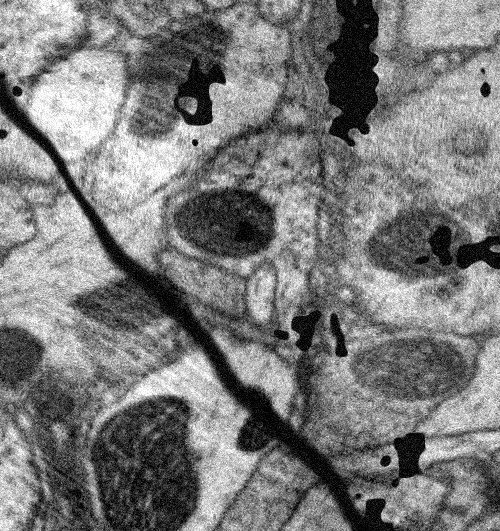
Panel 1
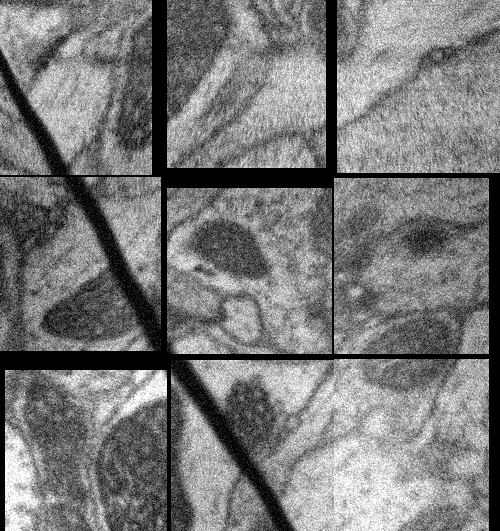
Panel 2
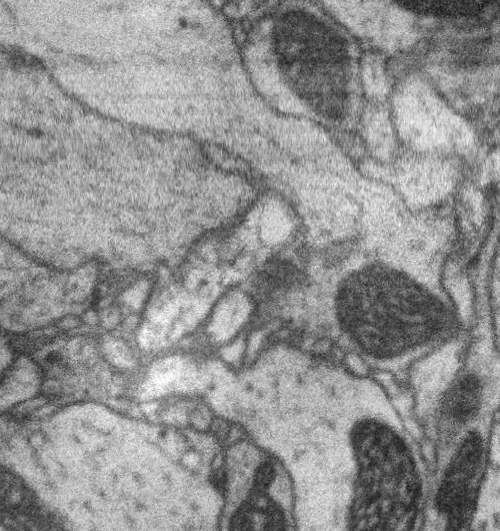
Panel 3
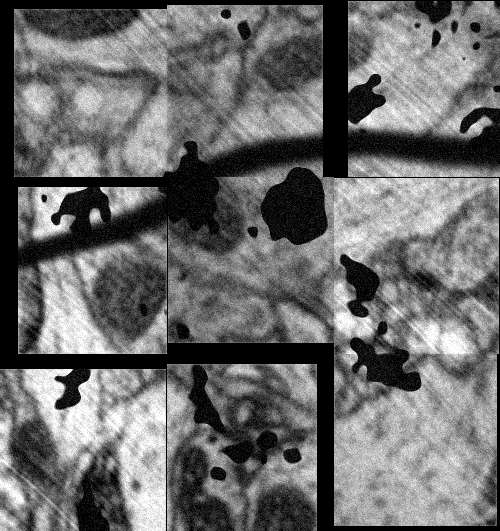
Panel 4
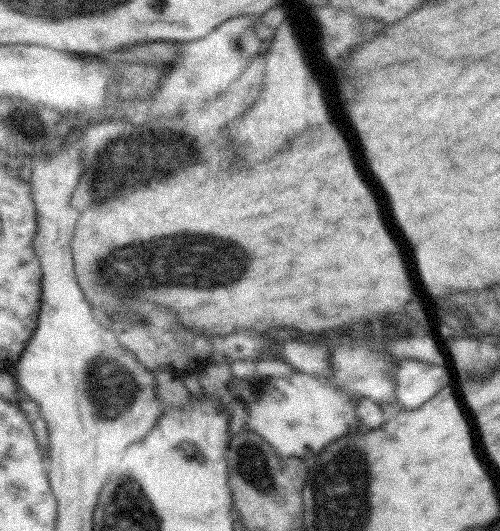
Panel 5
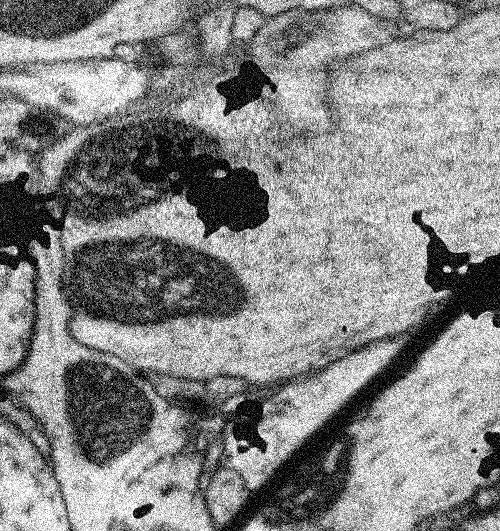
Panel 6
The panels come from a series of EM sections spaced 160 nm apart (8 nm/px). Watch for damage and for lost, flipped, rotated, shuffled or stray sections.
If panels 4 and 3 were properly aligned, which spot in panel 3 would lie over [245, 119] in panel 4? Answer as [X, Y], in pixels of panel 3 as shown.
[250, 80]

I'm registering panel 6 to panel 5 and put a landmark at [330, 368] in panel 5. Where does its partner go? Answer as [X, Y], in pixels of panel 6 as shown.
[337, 396]

